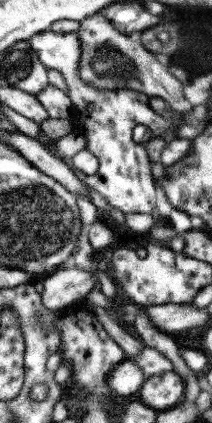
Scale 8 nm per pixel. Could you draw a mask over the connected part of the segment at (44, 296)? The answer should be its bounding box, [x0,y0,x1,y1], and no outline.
[40,265,99,310]

